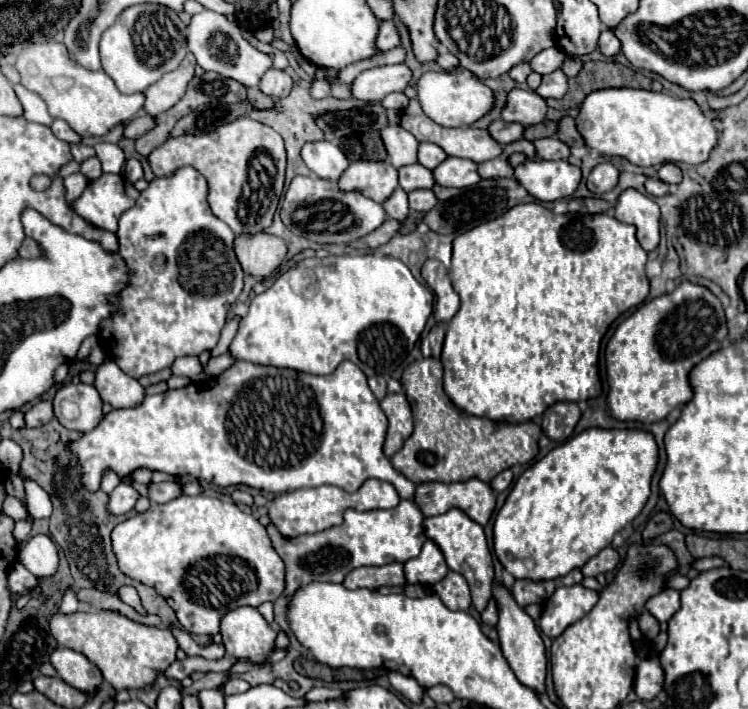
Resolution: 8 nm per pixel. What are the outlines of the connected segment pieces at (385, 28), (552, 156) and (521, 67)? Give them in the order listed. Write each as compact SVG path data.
M387 20L381 24L381 30L379 30L379 36L377 36L377 48L387 52L391 48L397 48L401 46L401 36L399 36L399 30L395 26L393 20Z
M541 138L541 140L535 140L535 150L537 150L537 156L543 160L567 160L569 158L569 148L557 140L557 138Z
M521 62L521 64L517 64L511 72L509 72L509 76L515 80L515 82L519 82L519 84L523 84L525 80L527 80L527 76L531 74L531 66L527 64L527 62Z

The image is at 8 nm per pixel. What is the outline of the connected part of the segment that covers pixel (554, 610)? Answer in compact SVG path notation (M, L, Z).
M581 584L569 588L557 588L551 600L547 600L543 616L539 620L539 628L549 638L557 638L571 624L583 618L599 600L595 590L583 588Z

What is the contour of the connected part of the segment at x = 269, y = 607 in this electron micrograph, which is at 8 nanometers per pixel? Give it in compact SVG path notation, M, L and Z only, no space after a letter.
M265 602L258 607L259 612L267 620L269 625L277 632L280 631L279 625L274 621L274 610L272 602Z

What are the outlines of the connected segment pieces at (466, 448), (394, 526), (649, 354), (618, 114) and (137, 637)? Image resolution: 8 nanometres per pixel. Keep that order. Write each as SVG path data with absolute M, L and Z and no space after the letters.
M425 358L421 362L413 362L405 368L401 384L407 394L407 402L411 404L413 418L415 418L415 430L403 444L403 448L391 458L393 468L403 474L407 480L419 484L419 482L465 482L467 478L479 478L483 482L491 482L499 472L511 468L513 464L525 464L533 460L539 452L539 436L541 426L535 422L523 422L523 424L503 424L493 422L489 418L477 418L469 416L463 410L459 410L449 396L443 390L443 366L435 358Z
M401 500L391 510L347 510L341 526L333 526L315 534L301 534L295 538L285 538L273 524L269 524L267 534L271 538L271 546L285 564L283 594L291 598L299 586L309 582L343 582L343 578L359 566L385 566L415 558L425 542L421 524L423 514L413 500Z
M683 280L675 292L671 294L665 294L665 296L659 296L659 298L653 298L649 302L645 302L641 308L637 308L629 318L625 318L617 330L613 332L613 336L609 338L607 346L605 346L605 372L607 372L607 382L609 382L609 394L607 394L607 408L609 408L609 414L619 420L619 422L643 422L643 424L653 424L653 422L661 422L665 420L665 416L679 404L687 404L691 398L693 398L693 390L691 390L691 384L689 384L689 372L695 364L699 364L703 358L707 358L709 354L713 354L715 350L721 348L721 342L727 338L727 320L725 320L725 314L723 314L723 306L721 302L703 286L697 286L697 284L691 284L687 280Z
M607 88L591 92L577 116L577 130L583 136L585 144L591 150L597 150L601 156L621 156L627 158L635 166L657 166L665 162L685 162L685 164L701 164L709 158L709 152L717 144L717 130L711 124L693 100L681 100L675 96L667 96L663 92L649 90L633 90L633 88Z
M111 610L73 614L57 612L51 618L51 634L59 646L77 650L87 656L101 670L105 682L109 682L117 690L149 688L153 680L171 662L175 662L175 652L179 648L171 630L145 626Z

